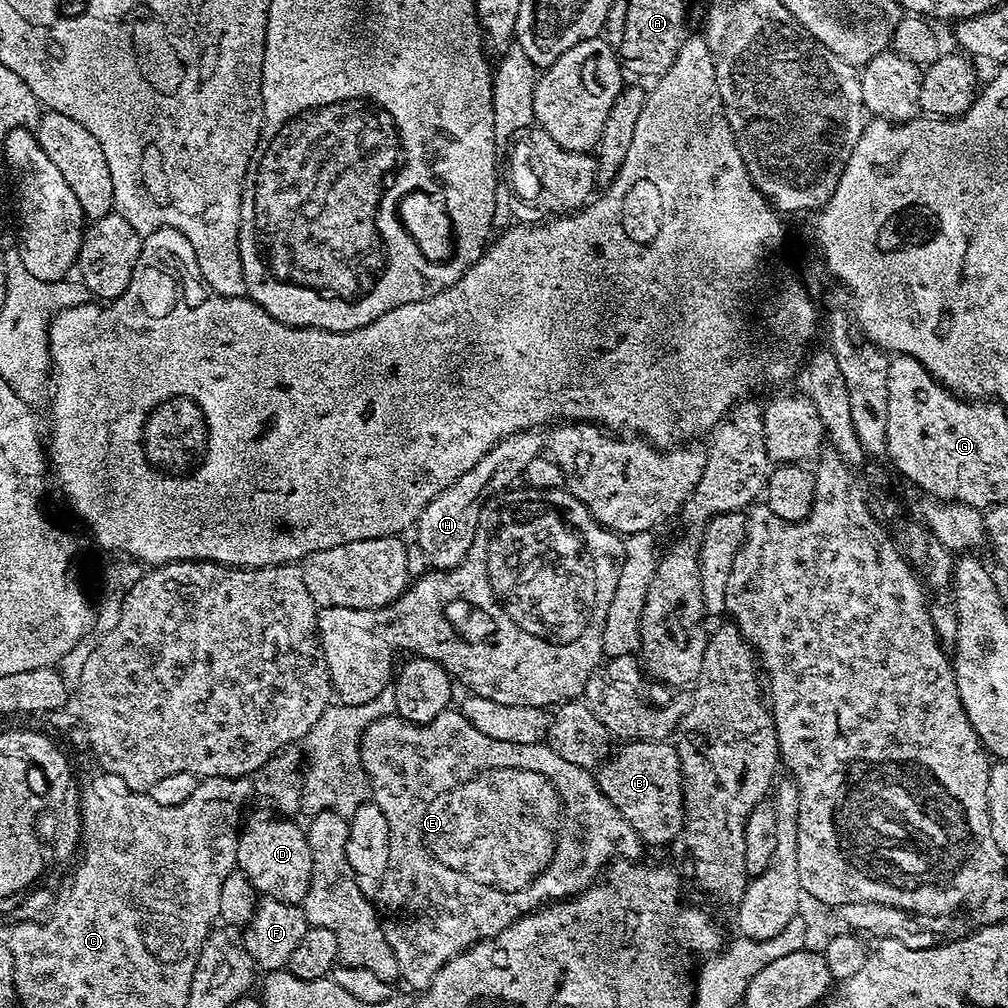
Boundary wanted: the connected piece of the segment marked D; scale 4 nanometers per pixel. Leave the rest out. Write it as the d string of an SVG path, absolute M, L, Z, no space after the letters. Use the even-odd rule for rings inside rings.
M256 812L243 821L239 829L240 841L236 851L236 868L248 879L261 897L303 905L306 890L310 890L310 846L303 827L290 824L289 819L275 820L268 812Z

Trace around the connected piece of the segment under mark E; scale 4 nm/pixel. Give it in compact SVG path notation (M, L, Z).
M458 710L438 714L434 722L419 726L407 724L401 716L395 714L383 716L365 730L364 737L360 740L360 764L364 768L365 776L370 778L371 799L378 806L378 810L386 814L386 826L390 826L390 866L386 866L386 874L382 878L378 893L384 937L386 942L390 942L390 950L394 950L394 958L398 958L400 980L412 988L426 990L431 986L436 972L442 970L446 962L474 947L480 940L502 934L502 930L506 930L515 920L520 920L529 912L558 900L567 900L591 888L612 861L623 858L636 862L641 859L642 841L639 834L602 794L602 790L596 785L595 775L589 769L566 762L544 742L515 744L486 738L486 734L474 730L474 726L470 726L470 722Z

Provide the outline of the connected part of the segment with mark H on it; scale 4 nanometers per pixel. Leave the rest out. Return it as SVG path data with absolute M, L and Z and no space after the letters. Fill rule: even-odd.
M540 430L519 432L498 442L462 478L458 478L454 486L438 494L438 498L425 506L415 522L414 533L429 569L451 570L460 565L462 558L466 558L466 550L470 550L474 542L474 530L484 501L511 489L523 477L529 462L534 462L534 458L545 451L543 435L545 433Z

